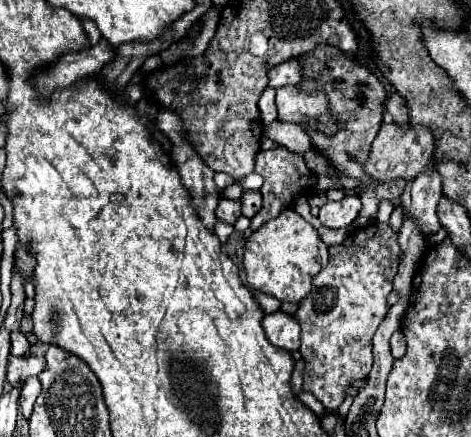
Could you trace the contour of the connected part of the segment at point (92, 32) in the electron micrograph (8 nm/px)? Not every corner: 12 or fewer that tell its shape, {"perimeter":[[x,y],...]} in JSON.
{"perimeter":[[82,20],[82,28],[90,38],[90,44],[96,46],[102,40],[102,32],[94,22]]}

